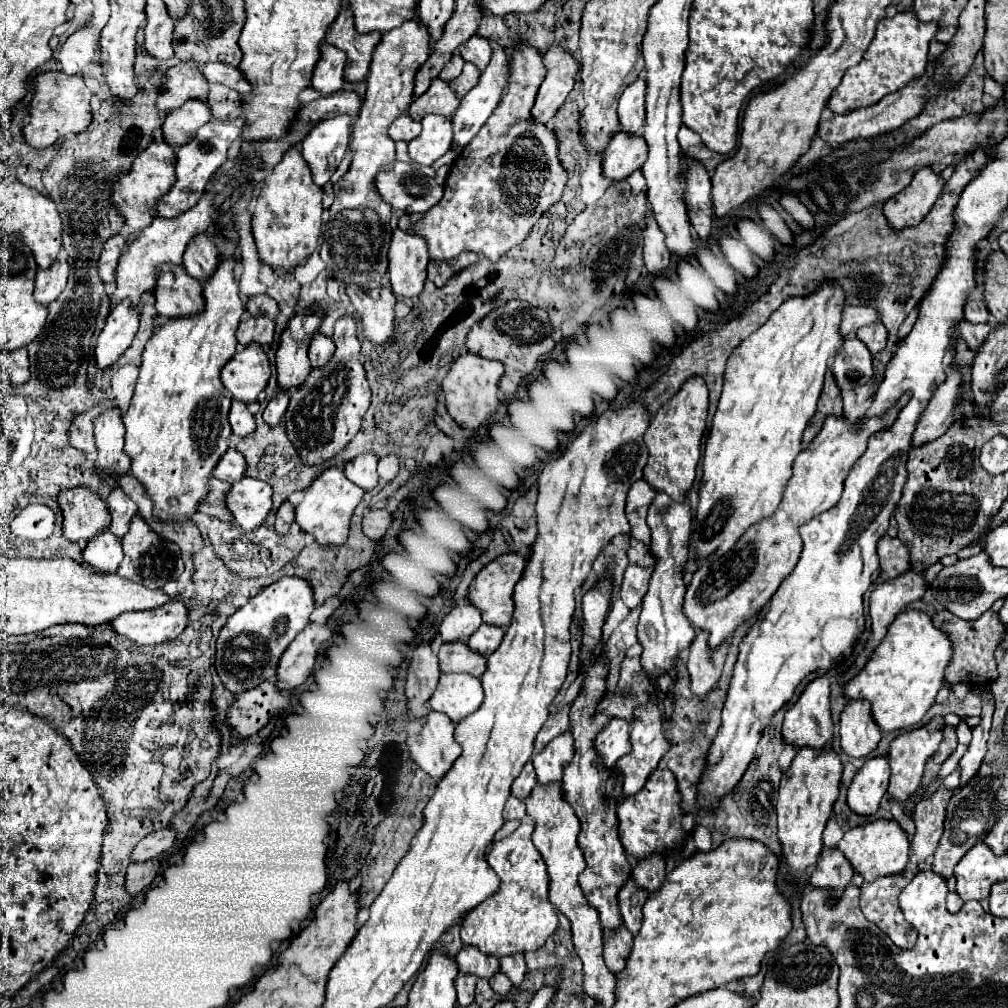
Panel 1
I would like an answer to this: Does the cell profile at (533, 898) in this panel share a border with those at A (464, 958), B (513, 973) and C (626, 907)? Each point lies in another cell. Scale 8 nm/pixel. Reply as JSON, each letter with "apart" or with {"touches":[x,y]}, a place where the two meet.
{"A":{"touches":[481,951]},"B":{"touches":[511,955]},"C":"apart"}

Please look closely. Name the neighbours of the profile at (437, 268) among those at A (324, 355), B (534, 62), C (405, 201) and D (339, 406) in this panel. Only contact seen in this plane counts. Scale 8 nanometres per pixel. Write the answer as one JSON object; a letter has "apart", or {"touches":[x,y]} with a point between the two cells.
{"A":"apart","B":{"touches":[457,257]},"C":"apart","D":"apart"}

